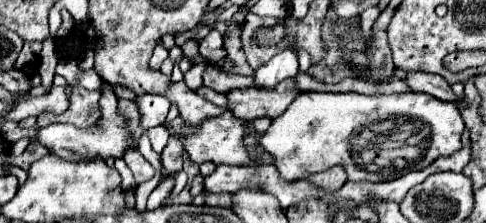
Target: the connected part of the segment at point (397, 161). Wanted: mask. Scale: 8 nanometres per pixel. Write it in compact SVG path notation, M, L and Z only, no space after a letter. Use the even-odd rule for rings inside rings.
M300 92L290 108L286 108L278 118L272 120L270 128L258 138L258 144L262 150L268 150L268 154L274 158L274 166L280 172L280 178L286 182L294 180L306 180L310 174L322 172L332 168L334 164L344 166L348 180L360 182L384 182L398 178L398 172L410 168L422 168L432 164L438 156L454 154L462 148L460 134L464 130L464 120L458 112L458 106L454 102L442 102L430 94L410 92L410 94L388 94L388 96L366 96L356 92ZM390 114L400 118L416 118L422 120L426 126L430 126L430 134L420 134L420 140L416 140L414 154L404 154L404 150L396 156L392 156L390 166L378 166L374 164L374 154L348 154L350 144L354 138L370 124L378 120L386 120Z

